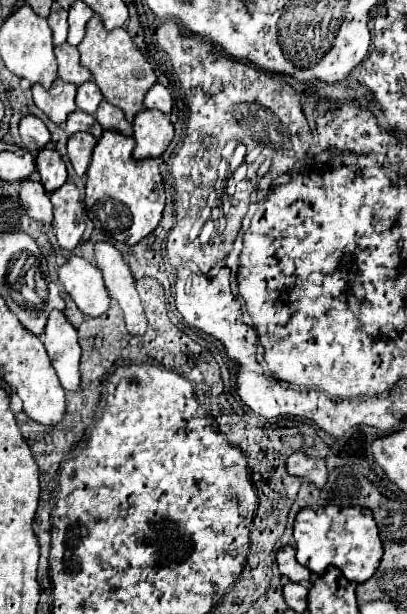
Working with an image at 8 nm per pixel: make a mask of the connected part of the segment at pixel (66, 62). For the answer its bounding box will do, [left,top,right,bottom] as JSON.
[54,43,92,83]

